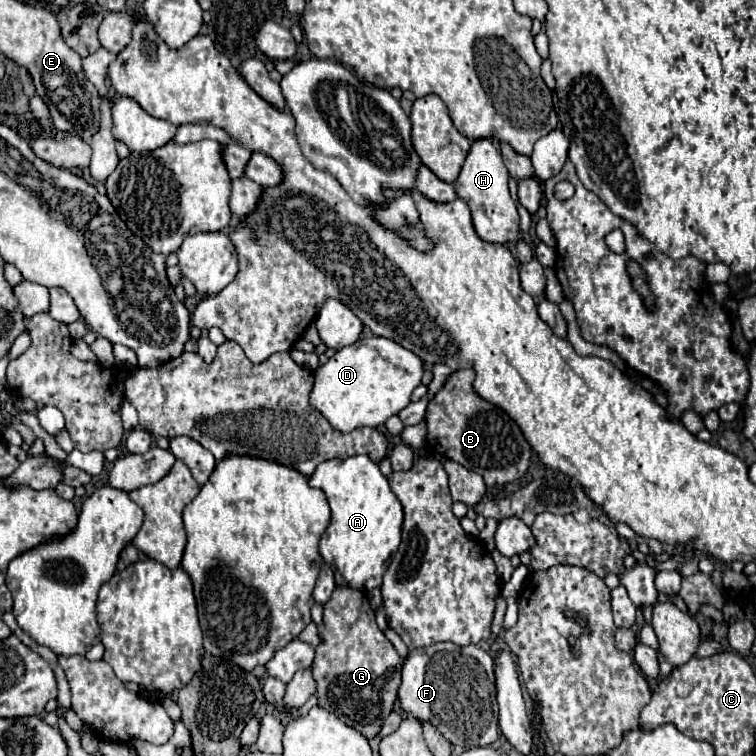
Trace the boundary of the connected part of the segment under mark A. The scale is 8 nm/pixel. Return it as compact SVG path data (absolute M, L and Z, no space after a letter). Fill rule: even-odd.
M354 455L320 463L314 475L308 477L308 485L322 489L332 509L332 521L320 539L320 555L332 567L336 583L362 591L380 587L386 567L400 545L404 523L402 505L392 493L388 477L368 455Z

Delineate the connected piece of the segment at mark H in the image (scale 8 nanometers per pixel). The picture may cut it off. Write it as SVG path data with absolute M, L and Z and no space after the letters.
M476 139L470 147L470 153L462 165L462 171L454 183L456 195L468 203L472 211L474 229L480 239L488 243L514 243L520 235L520 215L516 201L508 191L508 169L502 161L500 151L490 139Z

